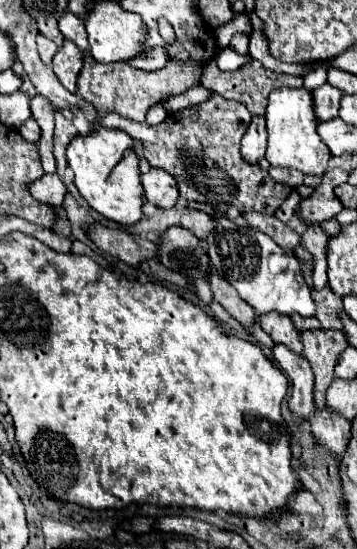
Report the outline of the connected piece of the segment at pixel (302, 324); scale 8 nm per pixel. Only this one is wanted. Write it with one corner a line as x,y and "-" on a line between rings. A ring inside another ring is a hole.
292,315
290,319
292,319
294,327
296,327
300,333
302,333
302,331
306,331
306,329
318,329
318,327
320,327
320,321
318,321
316,317
302,317
302,315

